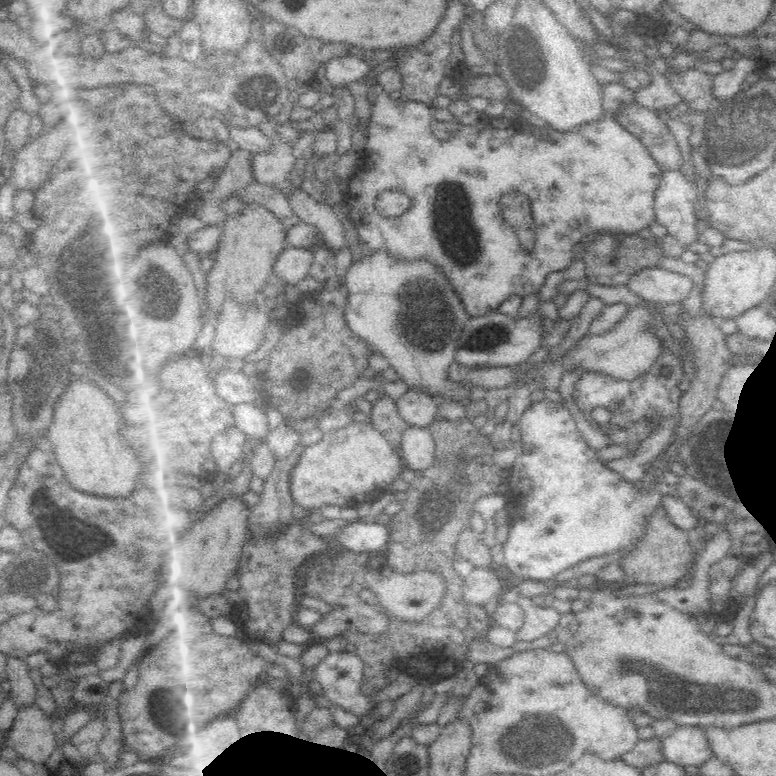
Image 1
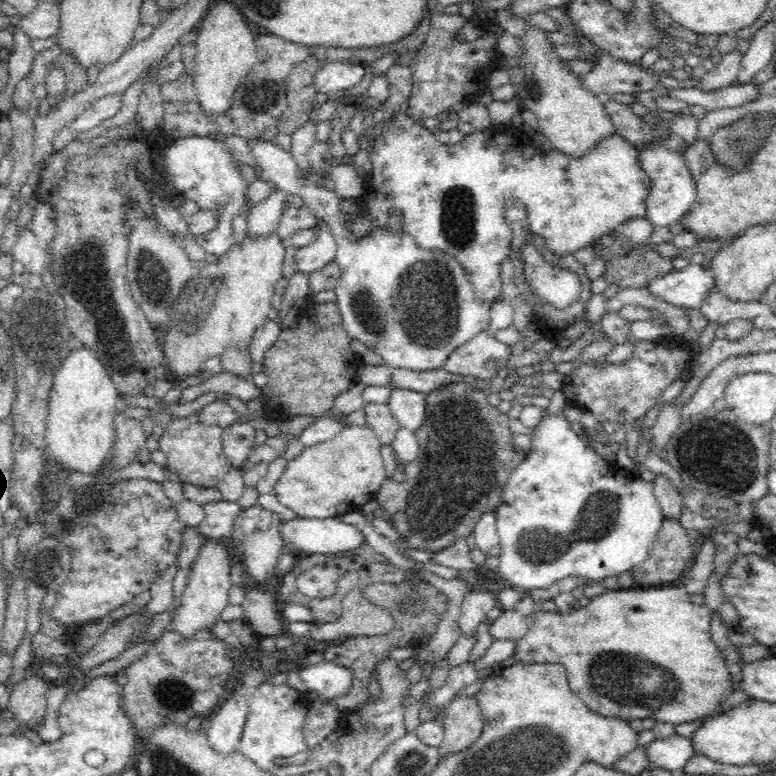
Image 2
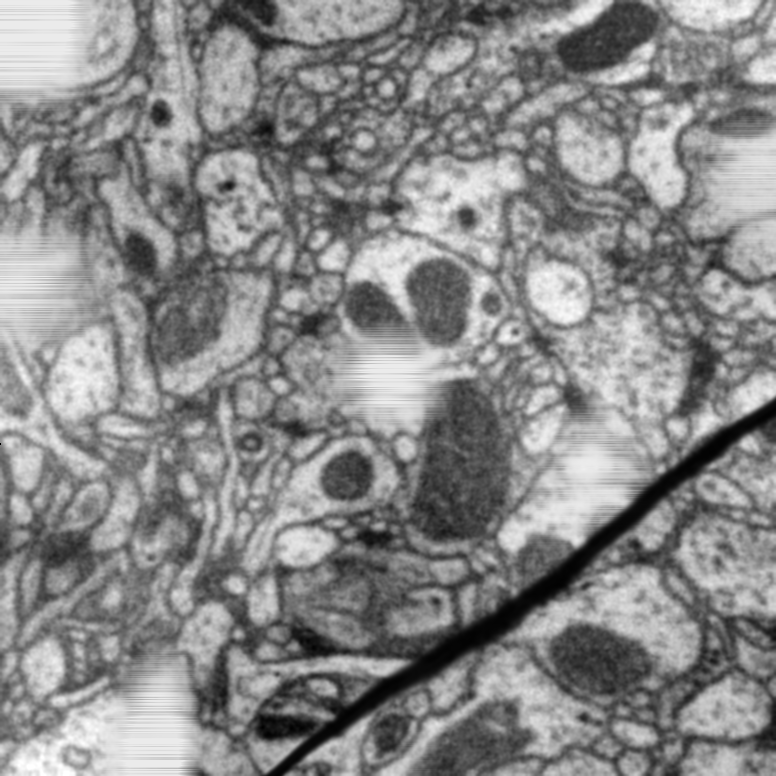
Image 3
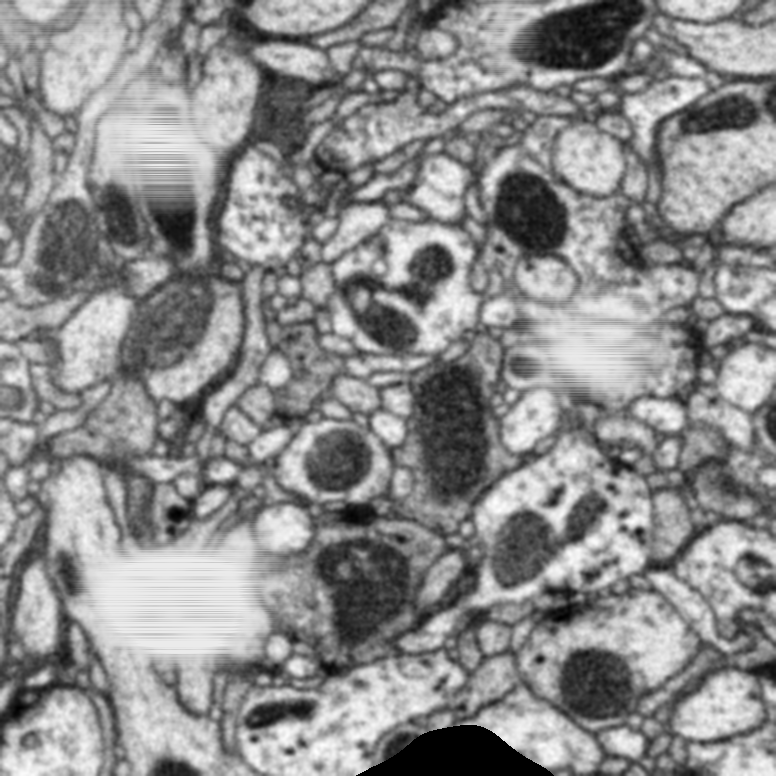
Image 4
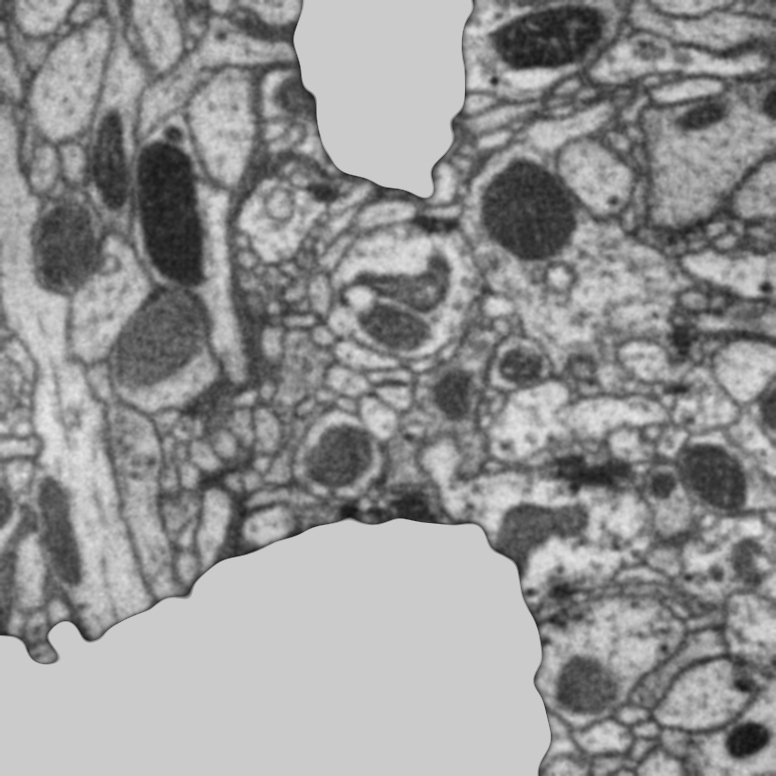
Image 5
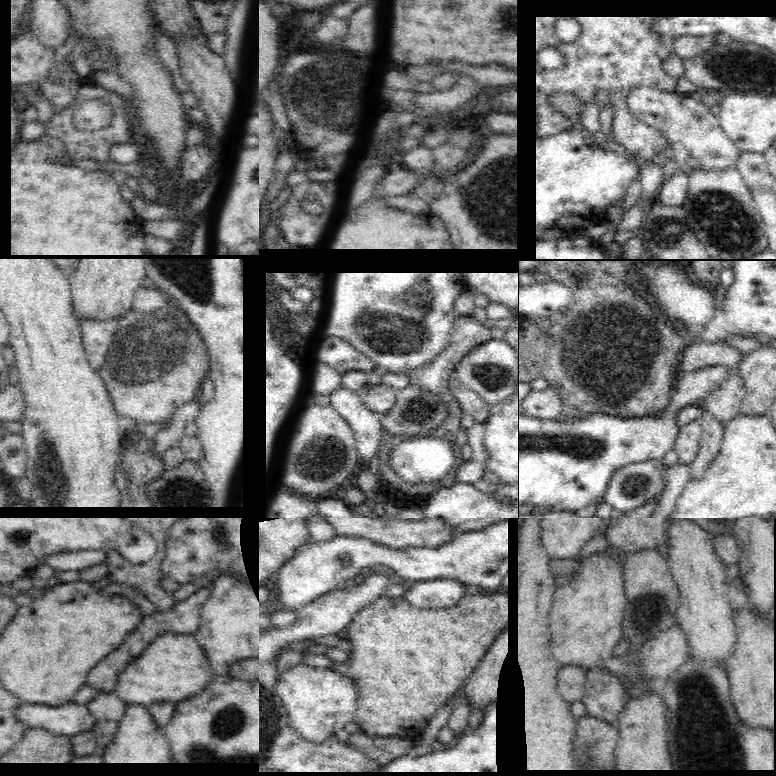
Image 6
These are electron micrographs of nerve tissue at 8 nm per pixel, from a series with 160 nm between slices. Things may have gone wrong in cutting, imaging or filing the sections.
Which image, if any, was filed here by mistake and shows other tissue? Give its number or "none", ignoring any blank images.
none

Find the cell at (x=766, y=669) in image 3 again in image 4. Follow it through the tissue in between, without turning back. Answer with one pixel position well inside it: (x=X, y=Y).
(x=694, y=609)

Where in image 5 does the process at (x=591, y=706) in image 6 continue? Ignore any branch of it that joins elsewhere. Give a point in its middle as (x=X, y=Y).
(x=74, y=156)

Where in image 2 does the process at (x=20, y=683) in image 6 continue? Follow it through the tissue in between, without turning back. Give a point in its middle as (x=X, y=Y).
(x=645, y=653)

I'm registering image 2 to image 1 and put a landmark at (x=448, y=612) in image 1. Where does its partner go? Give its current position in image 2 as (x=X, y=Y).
(x=449, y=619)

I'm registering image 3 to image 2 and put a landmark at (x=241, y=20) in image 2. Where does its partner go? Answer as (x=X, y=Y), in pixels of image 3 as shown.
(x=244, y=24)

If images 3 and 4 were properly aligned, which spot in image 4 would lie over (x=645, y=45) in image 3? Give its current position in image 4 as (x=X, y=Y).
(x=641, y=39)

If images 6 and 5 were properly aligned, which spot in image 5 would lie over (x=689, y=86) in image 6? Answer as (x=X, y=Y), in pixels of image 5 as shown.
(x=677, y=330)

